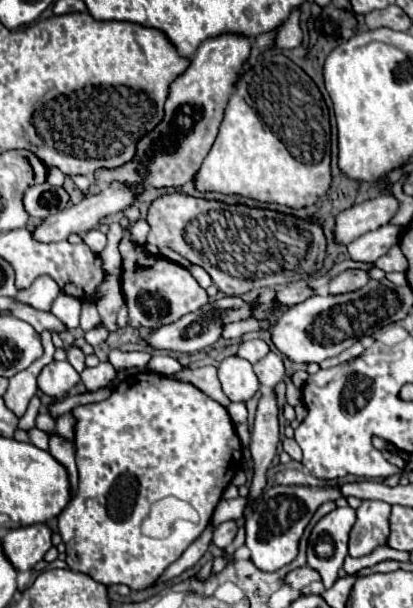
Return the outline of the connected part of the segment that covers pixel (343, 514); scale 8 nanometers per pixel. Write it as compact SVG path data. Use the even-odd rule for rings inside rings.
M337 507L325 515L311 531L307 545L309 567L321 575L325 587L331 587L338 578L338 571L347 557L347 539L355 523L351 507Z

